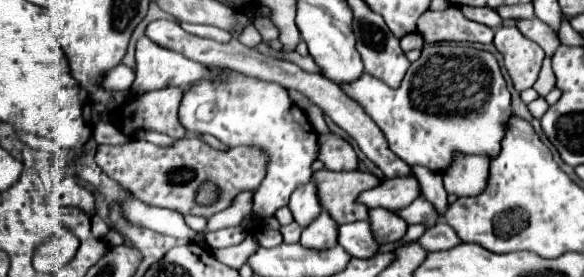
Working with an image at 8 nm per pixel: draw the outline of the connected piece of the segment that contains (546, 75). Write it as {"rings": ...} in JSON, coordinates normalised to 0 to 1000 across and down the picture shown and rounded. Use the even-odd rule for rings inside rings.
{"rings":[[[935,209],[932,231],[928,231],[928,253],[925,253],[925,274],[921,274],[918,303],[914,303],[914,325],[918,325],[925,347],[935,347],[949,310],[952,310],[952,303],[949,303],[949,260],[945,260],[945,245],[942,245],[942,209]]]}

